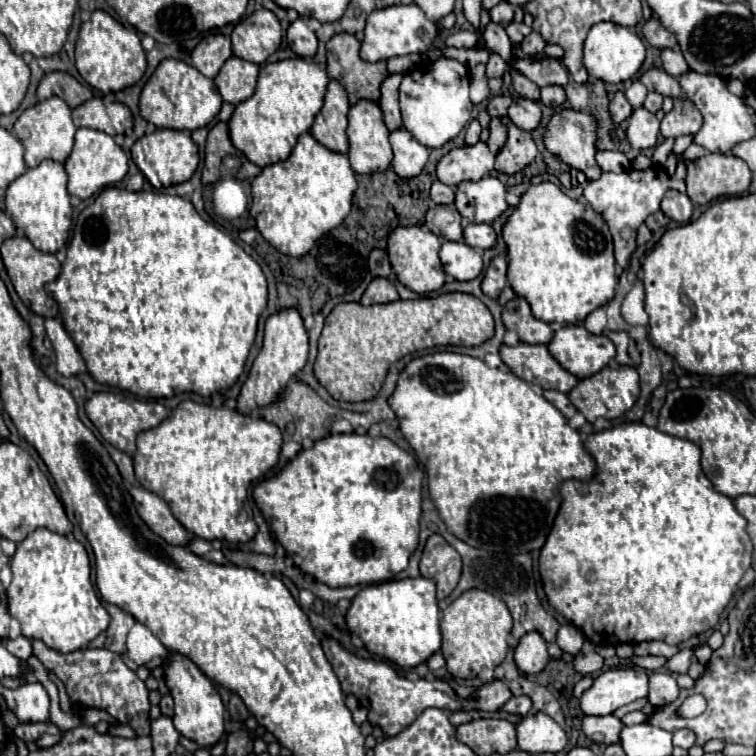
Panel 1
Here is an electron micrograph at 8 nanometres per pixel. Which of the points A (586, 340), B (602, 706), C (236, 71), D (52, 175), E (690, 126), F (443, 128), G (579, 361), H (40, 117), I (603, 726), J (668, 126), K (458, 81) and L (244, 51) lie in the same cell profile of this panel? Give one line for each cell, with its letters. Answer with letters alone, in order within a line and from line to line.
A G
B
C
D
E J
F K
H
I
L

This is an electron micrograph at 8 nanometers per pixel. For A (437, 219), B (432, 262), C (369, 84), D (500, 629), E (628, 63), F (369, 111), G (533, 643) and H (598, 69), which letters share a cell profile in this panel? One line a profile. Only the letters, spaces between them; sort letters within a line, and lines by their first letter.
A
B
C
D
E H
F
G

